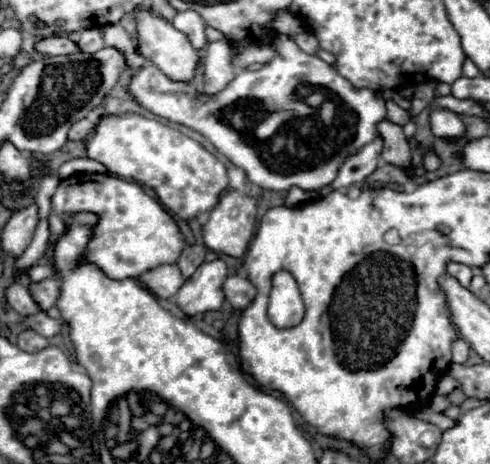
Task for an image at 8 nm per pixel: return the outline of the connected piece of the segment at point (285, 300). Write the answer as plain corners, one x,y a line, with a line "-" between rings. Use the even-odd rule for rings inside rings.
280,271
272,278
267,315
280,329
294,327
304,317
304,303
296,279
288,271

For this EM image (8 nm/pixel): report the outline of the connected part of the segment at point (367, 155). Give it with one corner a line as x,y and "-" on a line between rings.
376,137
362,151
358,151
356,155
350,155
344,161
344,165
338,171
338,177
326,189
328,191
344,191
348,185
364,181
376,169
376,165
378,165
376,157
380,155
380,151
382,151
382,139

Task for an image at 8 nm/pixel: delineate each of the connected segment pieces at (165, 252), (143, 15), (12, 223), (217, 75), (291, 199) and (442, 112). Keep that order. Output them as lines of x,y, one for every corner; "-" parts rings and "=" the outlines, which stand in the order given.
72,175
60,181
54,197
52,209
48,215
50,223
50,239
48,249
42,259
26,269
20,269
14,277
14,283
40,283
50,277
58,277
58,269
54,265
54,245
68,231
68,219
76,213
94,213
98,223
92,229
92,237
86,245
84,261
96,265
110,279
128,279
138,277
148,269
154,269
164,263
176,263
178,255
184,249
184,237
178,231
174,219
162,209
162,205
150,197
142,185
136,181
120,179
114,175
=
140,11
136,19
138,19
138,47
140,47
140,53
148,61
152,61
172,81
192,81
196,77
196,67
200,65
200,55
192,47
188,37
184,37
184,33
180,33
168,21
164,21
162,17
156,17
150,11
=
30,203
22,211
16,211
2,231
2,249
12,257
20,257
30,245
32,233
38,227
38,205
=
212,41
204,55
204,93
216,95
236,77
232,65
232,49
226,41
=
292,187
292,189
288,191
286,205
288,205
288,207
294,207
294,205
298,205
298,203
302,203
302,201
308,201
308,199
314,199
314,197
318,197
318,193
306,193
306,191
298,189
298,187
=
442,107
430,111
430,127
436,137
444,139
458,139
466,133
466,125
462,123
462,119
456,113

